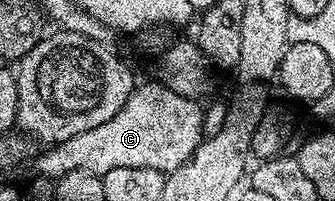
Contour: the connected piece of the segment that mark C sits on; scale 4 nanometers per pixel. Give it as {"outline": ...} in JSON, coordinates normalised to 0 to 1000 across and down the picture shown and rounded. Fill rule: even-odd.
{"outline":[[[487,403],[430,413],[388,463],[376,522],[328,582],[293,642],[257,642],[233,682],[209,682],[182,711],[152,716],[110,766],[110,876],[146,900],[182,891],[197,861],[254,851],[272,871],[310,876],[328,841],[472,841],[493,861],[528,851],[591,741],[612,687],[609,562],[600,517],[558,493]]]}

